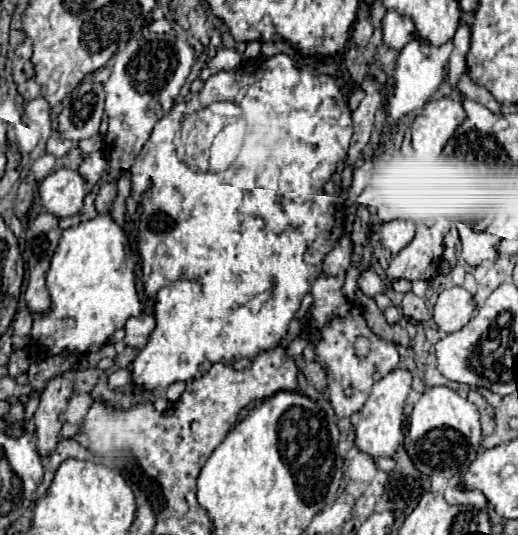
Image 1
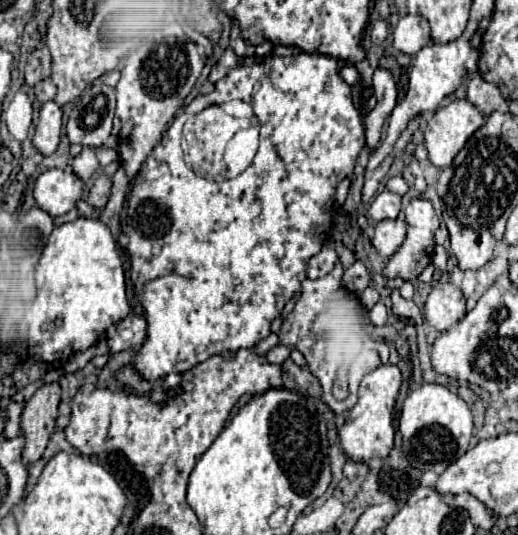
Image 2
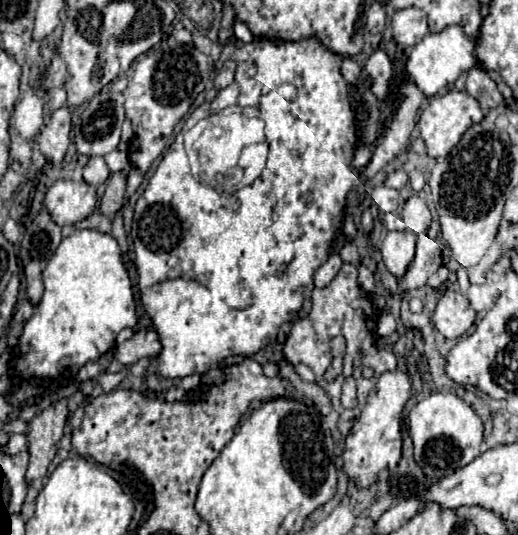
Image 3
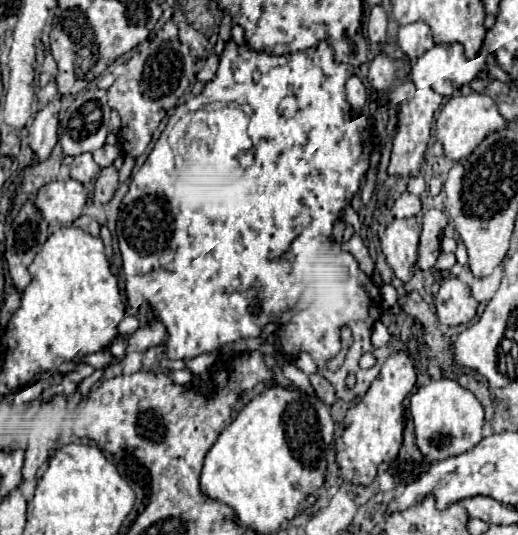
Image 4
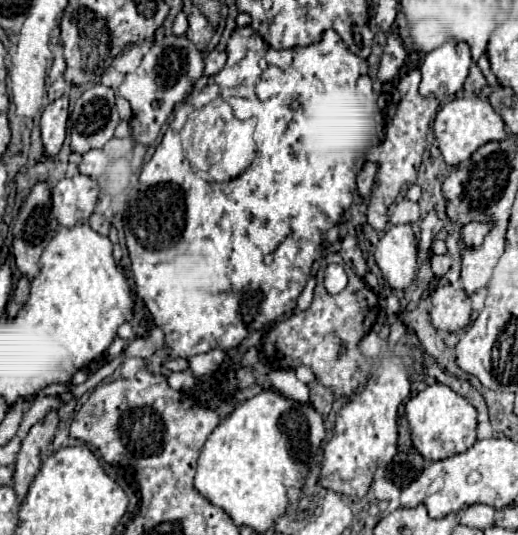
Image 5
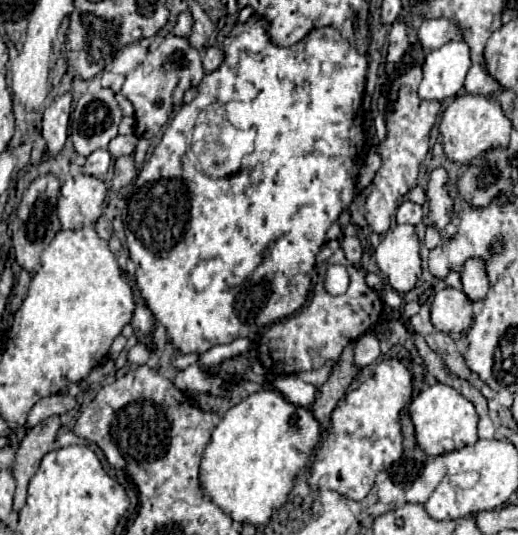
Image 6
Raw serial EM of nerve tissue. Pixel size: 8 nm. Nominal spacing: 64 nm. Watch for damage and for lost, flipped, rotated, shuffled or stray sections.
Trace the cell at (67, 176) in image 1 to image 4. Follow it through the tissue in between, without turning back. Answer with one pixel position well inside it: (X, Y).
(62, 201)

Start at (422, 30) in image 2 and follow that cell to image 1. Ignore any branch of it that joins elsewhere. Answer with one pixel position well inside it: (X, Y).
(398, 30)

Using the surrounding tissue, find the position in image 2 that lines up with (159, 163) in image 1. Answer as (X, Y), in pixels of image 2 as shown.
(169, 166)

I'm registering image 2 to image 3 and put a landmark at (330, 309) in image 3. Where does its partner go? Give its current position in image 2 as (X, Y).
(323, 301)

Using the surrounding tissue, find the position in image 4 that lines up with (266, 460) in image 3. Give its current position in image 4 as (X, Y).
(266, 447)

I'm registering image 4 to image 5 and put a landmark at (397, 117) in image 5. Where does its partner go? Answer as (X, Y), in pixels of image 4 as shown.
(404, 112)

